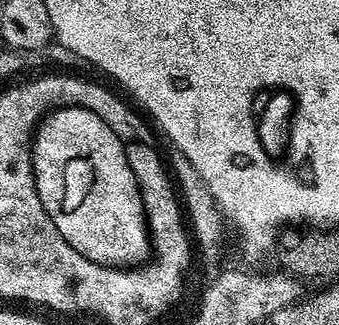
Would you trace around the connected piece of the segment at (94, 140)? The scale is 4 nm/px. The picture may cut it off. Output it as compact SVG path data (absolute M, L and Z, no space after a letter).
M60 107L59 110L42 118L35 132L31 154L33 156L33 176L39 193L39 201L43 201L43 209L47 209L47 217L51 217L51 221L55 221L55 229L59 229L63 241L67 241L67 245L71 245L71 249L83 253L83 257L87 257L91 261L102 263L104 267L136 268L150 258L149 229L145 221L145 206L141 200L141 190L135 181L135 173L131 173L131 165L127 165L125 143L114 133L111 125L107 125L107 121L103 121L95 113L82 107Z

